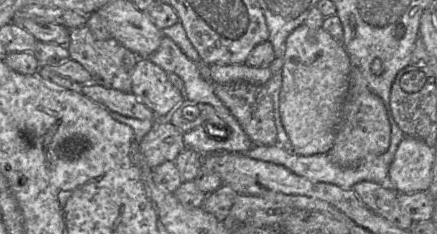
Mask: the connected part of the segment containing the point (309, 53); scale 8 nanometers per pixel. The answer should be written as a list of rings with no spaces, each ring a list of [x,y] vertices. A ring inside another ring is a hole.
[[[305,23],[289,34],[285,45],[279,111],[282,125],[290,140],[291,151],[304,156],[326,154],[334,145],[349,88],[351,71],[349,56],[342,43],[335,40],[322,27],[311,28]]]

